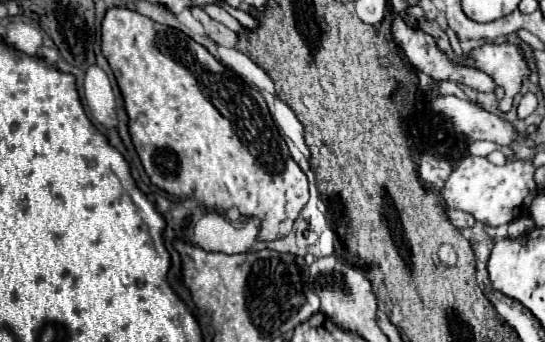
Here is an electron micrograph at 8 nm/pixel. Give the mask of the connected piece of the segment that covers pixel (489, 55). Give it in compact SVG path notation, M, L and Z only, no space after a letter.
M483 45L473 49L469 59L469 67L481 69L487 73L497 85L505 89L505 96L499 103L499 110L507 113L513 106L515 93L521 87L523 77L529 75L529 69L523 61L523 55L517 51L515 45Z

